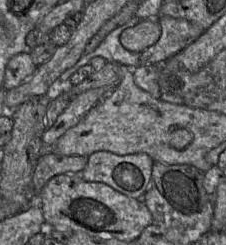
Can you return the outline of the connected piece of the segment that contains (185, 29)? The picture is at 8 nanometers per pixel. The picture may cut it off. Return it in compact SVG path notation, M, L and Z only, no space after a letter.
M160 16L159 40L140 53L140 64L162 65L166 60L197 40L205 30L199 25L181 18Z

